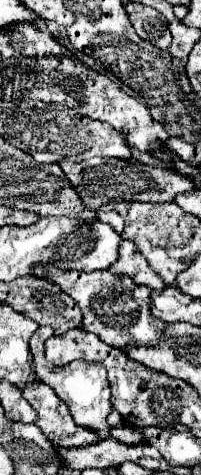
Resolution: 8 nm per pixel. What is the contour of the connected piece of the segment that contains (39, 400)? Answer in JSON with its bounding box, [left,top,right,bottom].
[22,382,98,448]

